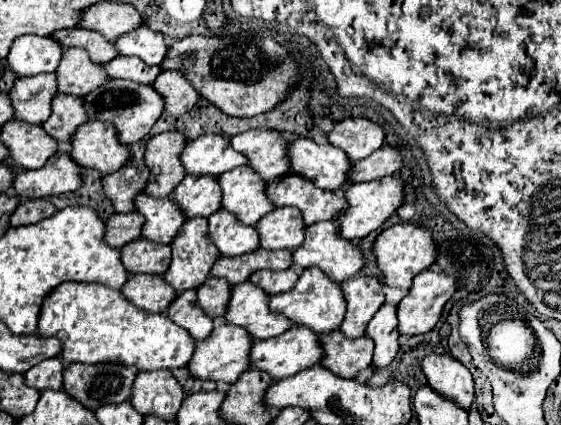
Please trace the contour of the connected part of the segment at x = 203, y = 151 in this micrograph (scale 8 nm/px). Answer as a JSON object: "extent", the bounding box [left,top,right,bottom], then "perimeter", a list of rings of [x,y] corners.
{"extent":[180,135,246,175],"perimeter":[[[202,135],[186,143],[180,163],[188,175],[220,175],[246,165],[246,157],[232,149],[226,135]]]}

